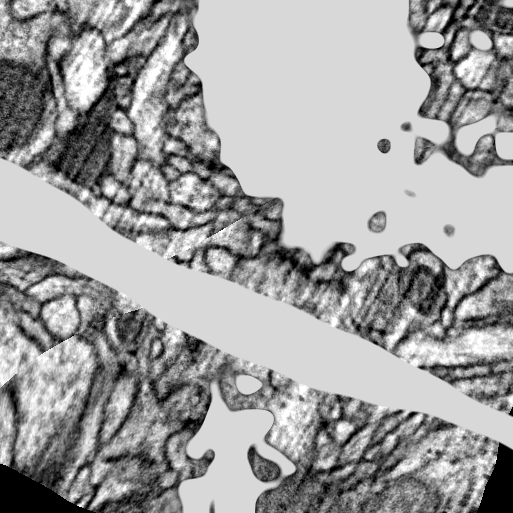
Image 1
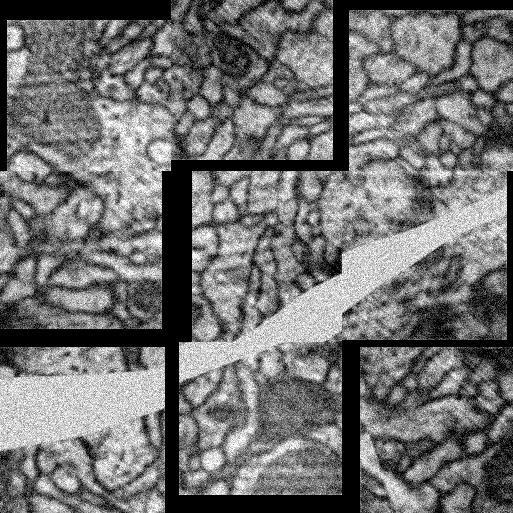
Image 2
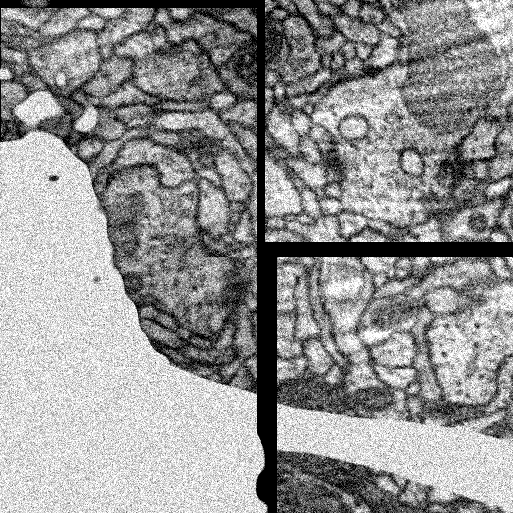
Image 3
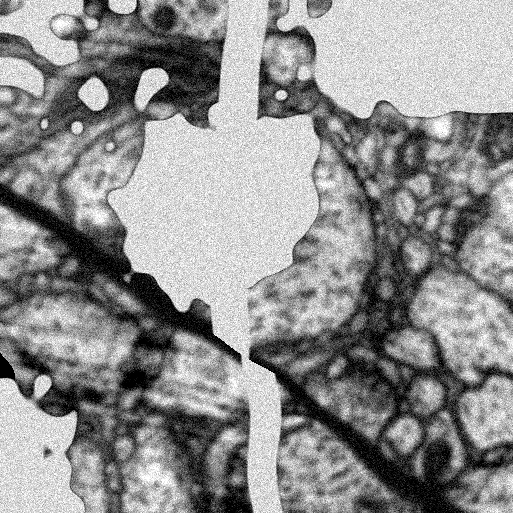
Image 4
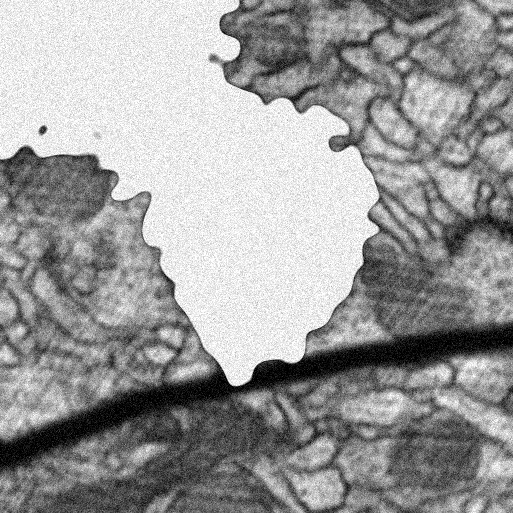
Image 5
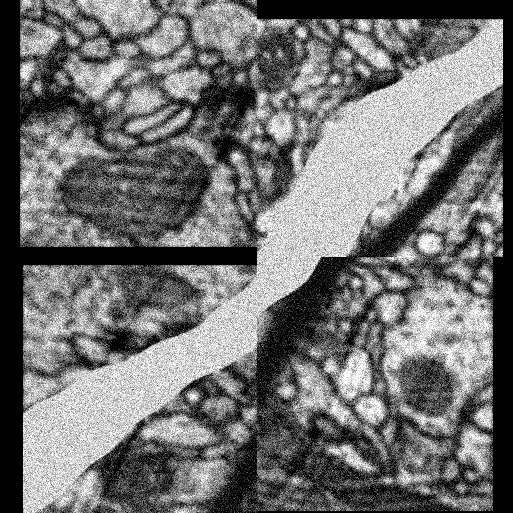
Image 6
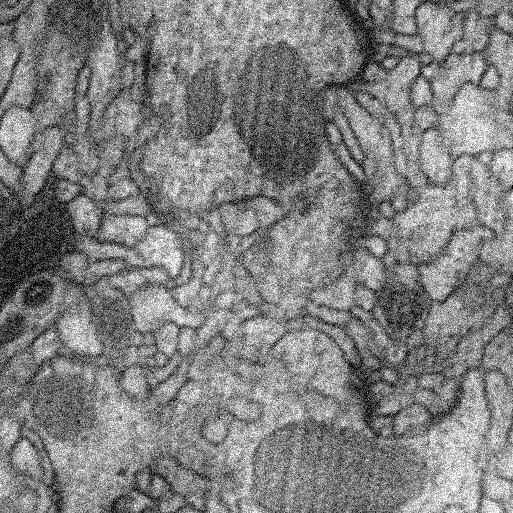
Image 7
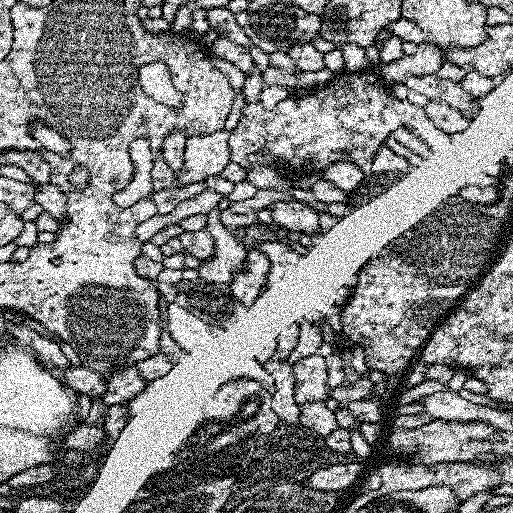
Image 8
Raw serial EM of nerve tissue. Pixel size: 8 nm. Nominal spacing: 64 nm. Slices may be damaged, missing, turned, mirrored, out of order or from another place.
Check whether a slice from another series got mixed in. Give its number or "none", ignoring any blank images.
4

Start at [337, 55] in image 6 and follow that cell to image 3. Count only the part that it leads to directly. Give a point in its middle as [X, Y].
[325, 47]

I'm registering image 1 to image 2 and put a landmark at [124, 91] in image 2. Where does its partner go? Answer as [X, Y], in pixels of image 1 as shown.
[326, 439]

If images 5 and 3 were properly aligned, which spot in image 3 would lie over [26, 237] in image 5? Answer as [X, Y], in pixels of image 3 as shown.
[487, 150]

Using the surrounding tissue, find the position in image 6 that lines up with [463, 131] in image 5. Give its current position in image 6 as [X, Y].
[85, 30]

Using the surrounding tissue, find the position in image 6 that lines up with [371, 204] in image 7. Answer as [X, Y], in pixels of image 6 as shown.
[220, 86]

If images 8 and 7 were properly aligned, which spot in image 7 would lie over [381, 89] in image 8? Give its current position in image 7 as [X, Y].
[356, 194]

